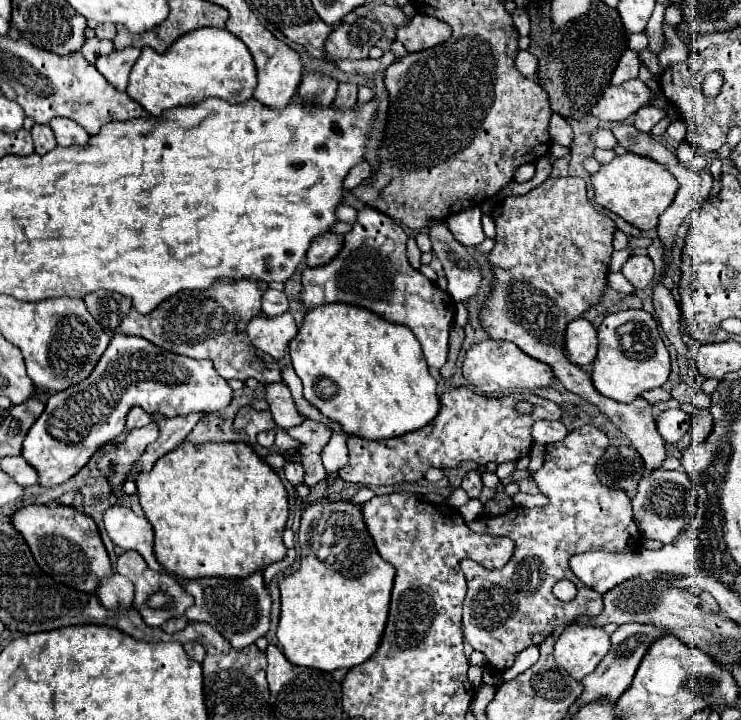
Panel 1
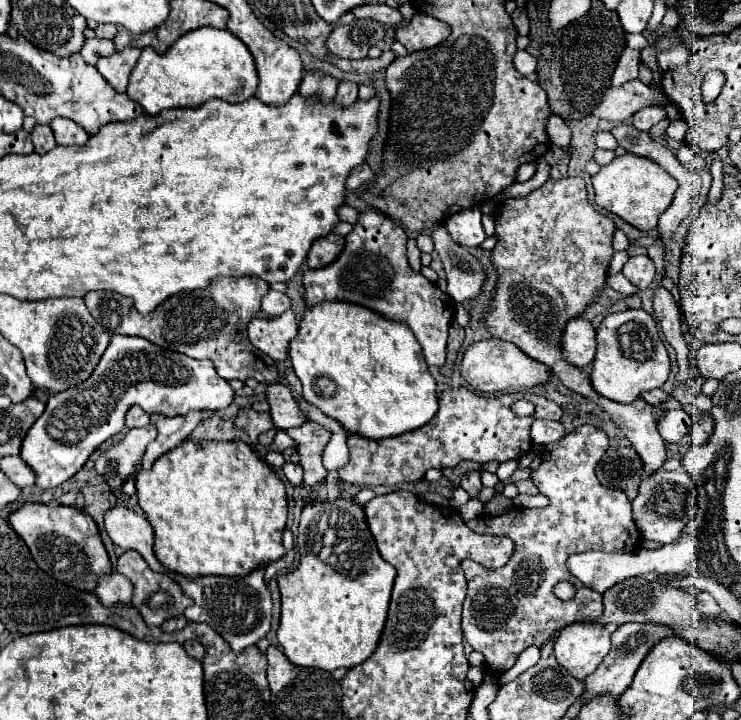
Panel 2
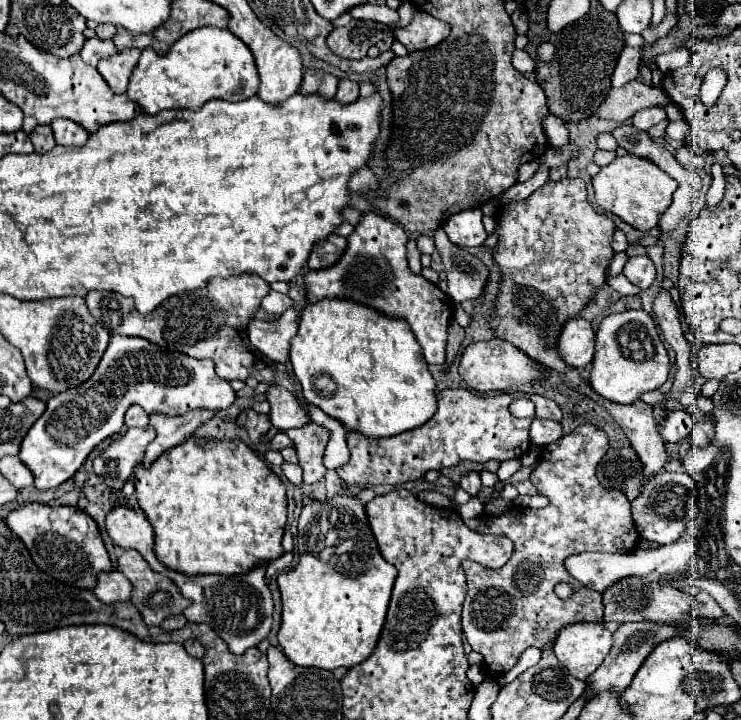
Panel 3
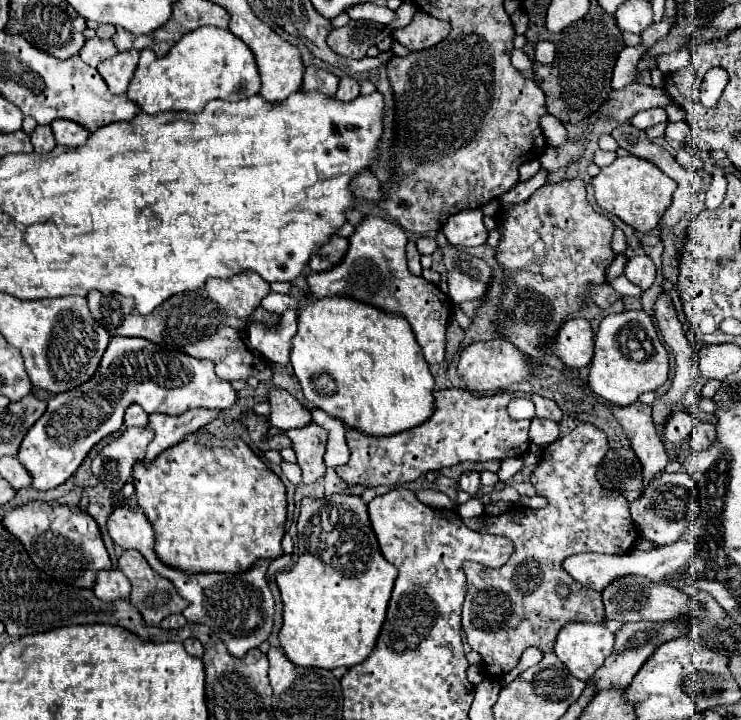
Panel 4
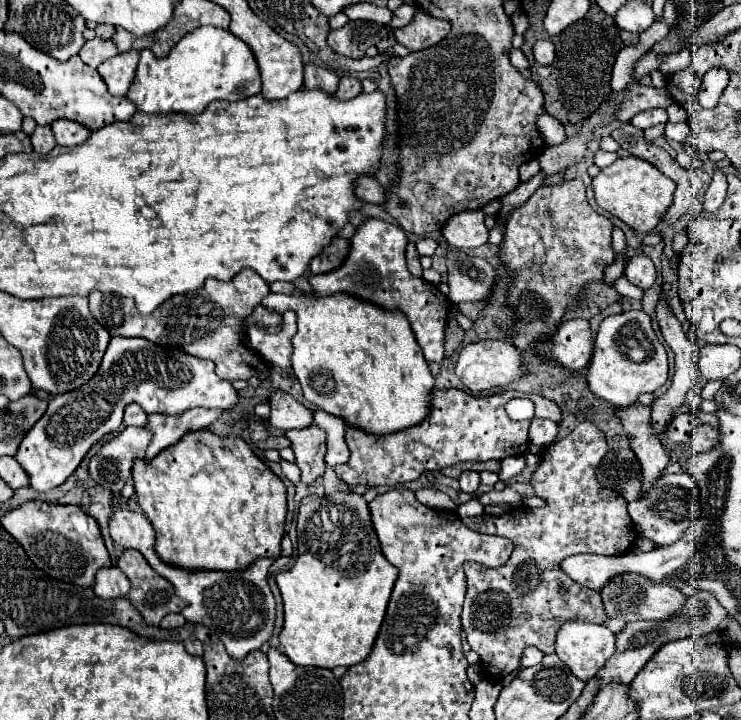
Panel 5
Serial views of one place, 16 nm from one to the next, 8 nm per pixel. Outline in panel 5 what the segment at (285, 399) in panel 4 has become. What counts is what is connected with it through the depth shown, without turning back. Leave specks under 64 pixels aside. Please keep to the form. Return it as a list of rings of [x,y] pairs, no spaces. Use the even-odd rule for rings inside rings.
[[[272,392],[270,398],[272,414],[268,418],[272,428],[282,428],[282,430],[300,430],[308,428],[314,422],[314,412],[288,396],[286,392]]]

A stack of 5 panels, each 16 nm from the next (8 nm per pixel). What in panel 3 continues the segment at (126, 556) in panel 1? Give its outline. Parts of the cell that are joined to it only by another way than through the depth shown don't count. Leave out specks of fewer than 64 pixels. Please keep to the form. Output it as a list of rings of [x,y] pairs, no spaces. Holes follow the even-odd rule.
[[[126,550],[120,558],[118,558],[118,570],[132,582],[132,598],[130,602],[140,610],[144,622],[148,626],[160,626],[160,622],[168,616],[174,614],[182,614],[184,608],[188,608],[188,600],[180,596],[178,588],[172,586],[172,580],[168,580],[166,576],[160,576],[158,572],[154,572],[148,562],[140,556],[140,552],[136,550]]]

